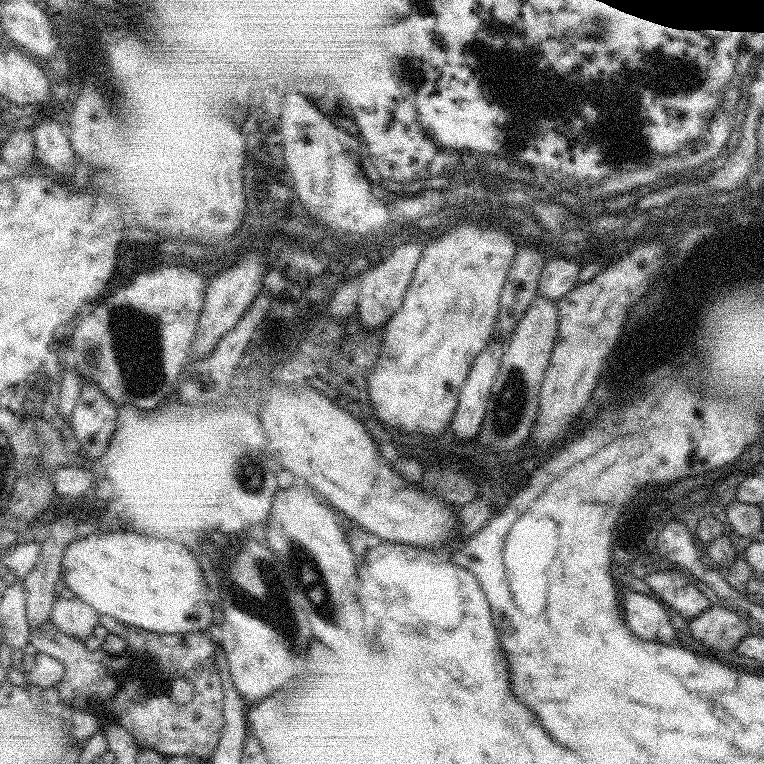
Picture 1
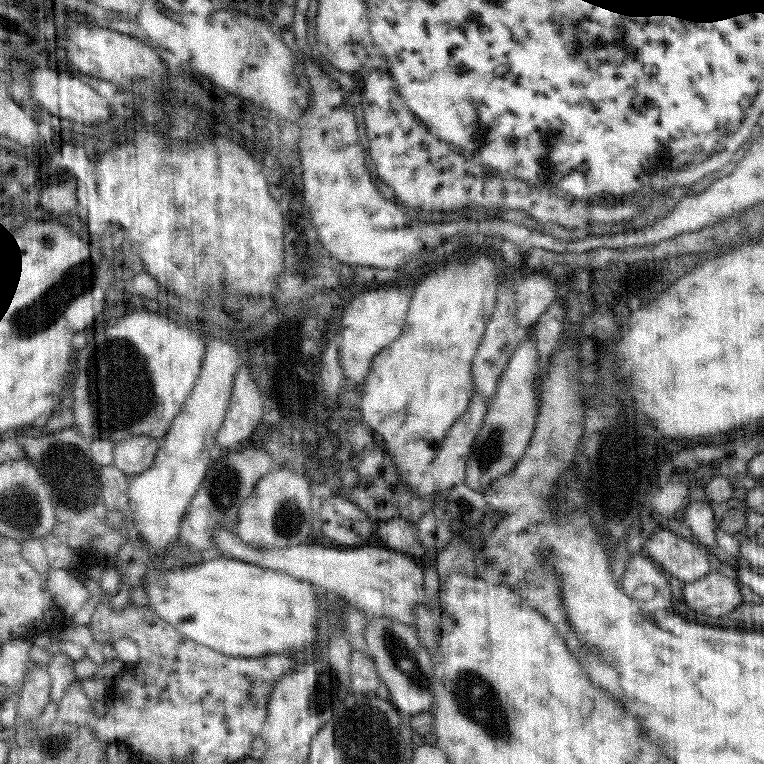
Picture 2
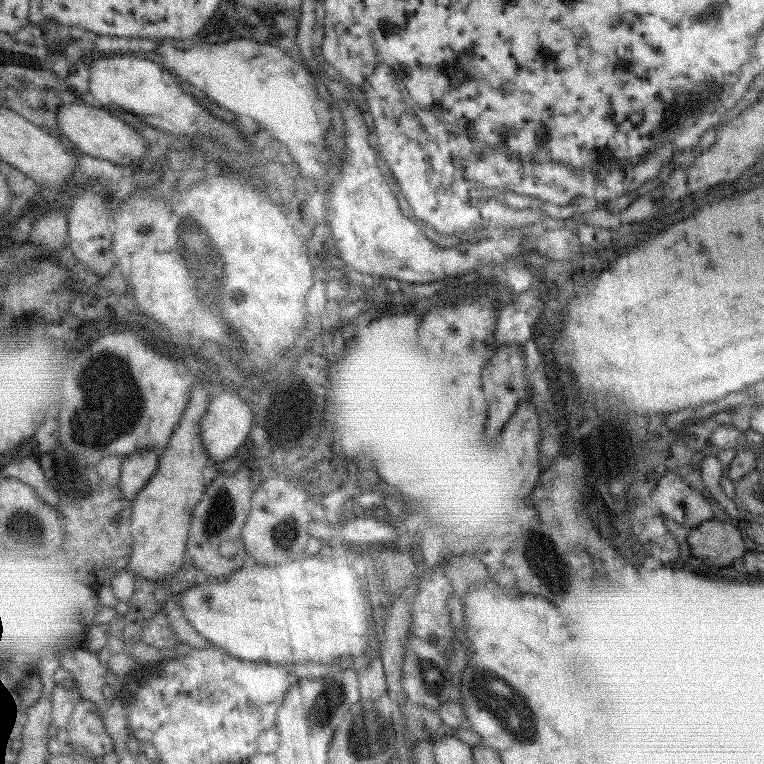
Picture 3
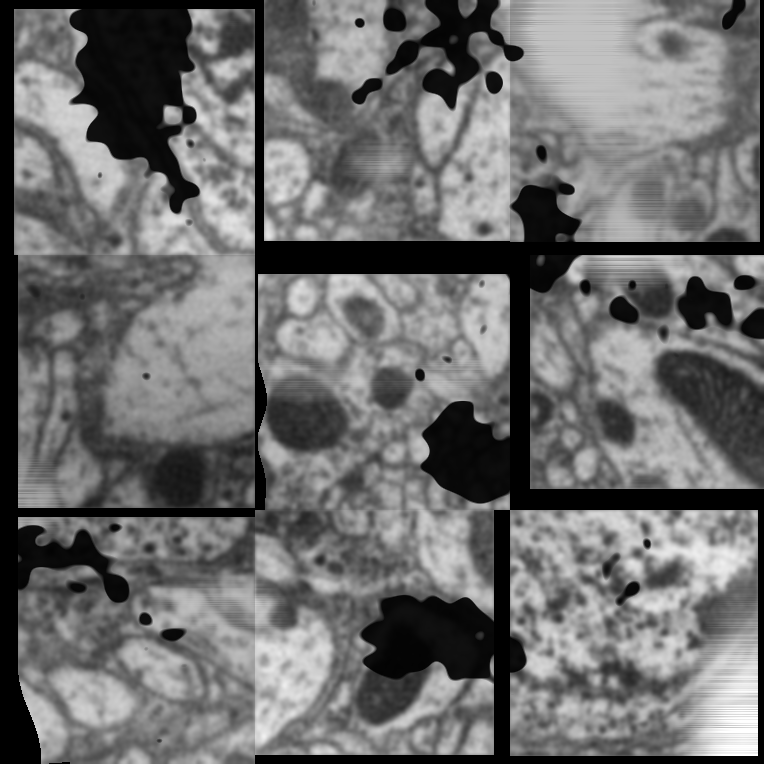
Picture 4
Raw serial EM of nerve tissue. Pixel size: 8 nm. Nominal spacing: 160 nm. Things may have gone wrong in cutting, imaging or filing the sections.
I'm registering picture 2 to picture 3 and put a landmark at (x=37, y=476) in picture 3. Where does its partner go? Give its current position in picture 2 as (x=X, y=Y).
(x=38, y=469)

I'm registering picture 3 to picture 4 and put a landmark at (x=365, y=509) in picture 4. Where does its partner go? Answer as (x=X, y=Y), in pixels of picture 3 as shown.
(x=27, y=735)

